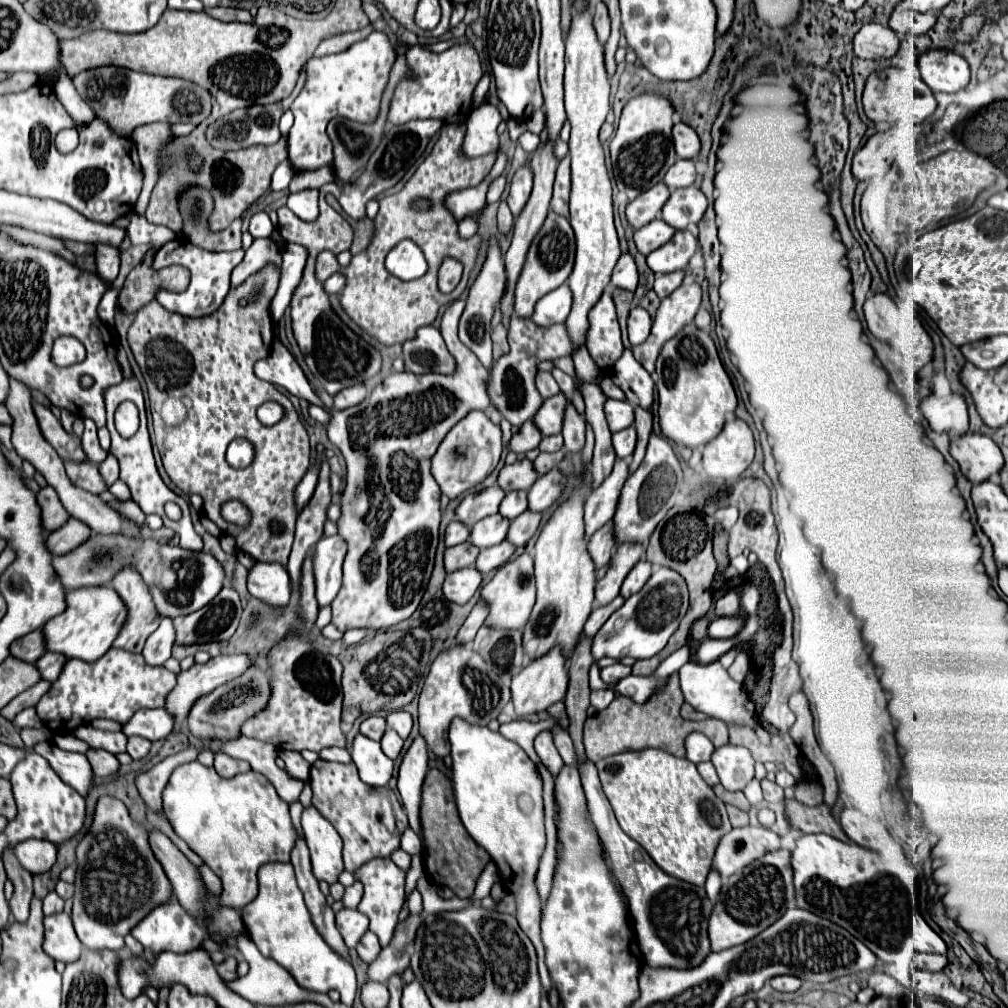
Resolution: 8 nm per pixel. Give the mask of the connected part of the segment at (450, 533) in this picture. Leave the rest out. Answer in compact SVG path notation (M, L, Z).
M458 520L450 522L446 528L446 546L462 544L470 538L470 528L466 524L458 524Z

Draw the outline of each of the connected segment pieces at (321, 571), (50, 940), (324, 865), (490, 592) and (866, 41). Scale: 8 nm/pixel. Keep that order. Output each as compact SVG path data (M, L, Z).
M342 536L322 538L314 550L316 598L320 606L330 606L342 584L342 562L346 556L346 540Z
M66 912L44 918L44 952L54 960L76 962L82 954L82 944L74 932L72 918Z
M312 804L302 812L302 828L310 848L314 876L318 880L334 884L344 872L342 838L338 836L336 828Z
M522 554L510 564L504 564L496 576L480 590L482 602L488 606L488 616L484 620L484 626L494 630L524 630L530 612L534 608L536 600L536 584L534 584L534 562L528 554Z
M866 24L854 36L854 54L866 60L892 58L900 48L900 38L888 26Z

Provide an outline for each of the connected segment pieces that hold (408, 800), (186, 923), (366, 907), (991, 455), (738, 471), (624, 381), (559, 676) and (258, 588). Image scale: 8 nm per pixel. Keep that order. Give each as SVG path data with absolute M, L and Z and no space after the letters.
M418 736L410 750L404 754L404 760L398 770L398 790L402 796L402 804L408 812L410 828L422 838L422 822L420 822L420 804L422 804L422 784L430 770L428 766L428 750L422 736Z
M170 896L170 900L166 904L156 906L144 920L140 920L132 932L130 932L142 946L144 946L144 958L154 964L154 960L162 954L162 952L174 952L174 954L186 954L194 948L200 948L202 940L206 938L204 928L198 924L198 920L186 912L180 904L176 896Z
M390 858L388 860L370 860L370 864L364 864L356 872L356 878L362 880L362 884L364 884L364 896L362 896L362 902L358 904L358 910L370 918L370 930L380 938L380 944L386 946L392 938L394 926L398 922L400 910L406 900L406 890L404 890L406 872L402 868L398 868Z
M976 432L954 436L950 440L950 454L954 460L958 460L962 474L972 484L978 484L996 474L1004 464L1002 452L996 442L990 436Z
M728 418L726 428L702 450L708 478L738 480L754 460L754 436L744 420Z
M626 348L620 360L614 364L612 380L624 390L628 402L632 406L650 408L654 400L654 382L650 374L642 368L642 364L634 358L632 350Z
M558 648L550 650L546 656L534 660L530 666L526 666L520 674L512 678L512 704L518 718L534 716L540 712L546 712L552 704L564 700L568 688L568 676L566 676L566 660L560 656Z
M258 562L248 576L248 590L254 598L266 602L268 606L282 610L290 604L290 576L280 564Z

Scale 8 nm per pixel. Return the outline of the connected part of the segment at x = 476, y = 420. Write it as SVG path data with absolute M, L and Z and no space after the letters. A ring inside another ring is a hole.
M470 412L446 434L436 454L432 456L432 476L438 482L442 494L446 494L450 500L456 500L460 494L480 484L496 468L500 454L502 454L500 426L492 424L492 420L484 412Z

